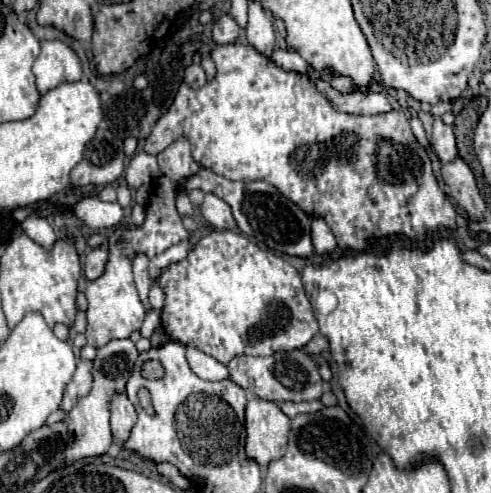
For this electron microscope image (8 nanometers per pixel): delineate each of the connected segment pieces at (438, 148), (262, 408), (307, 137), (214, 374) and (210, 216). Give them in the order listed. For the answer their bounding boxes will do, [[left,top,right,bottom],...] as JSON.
[[432,119,458,163],[246,397,290,467],[146,45,456,251],[186,347,228,381],[200,193,236,231]]

